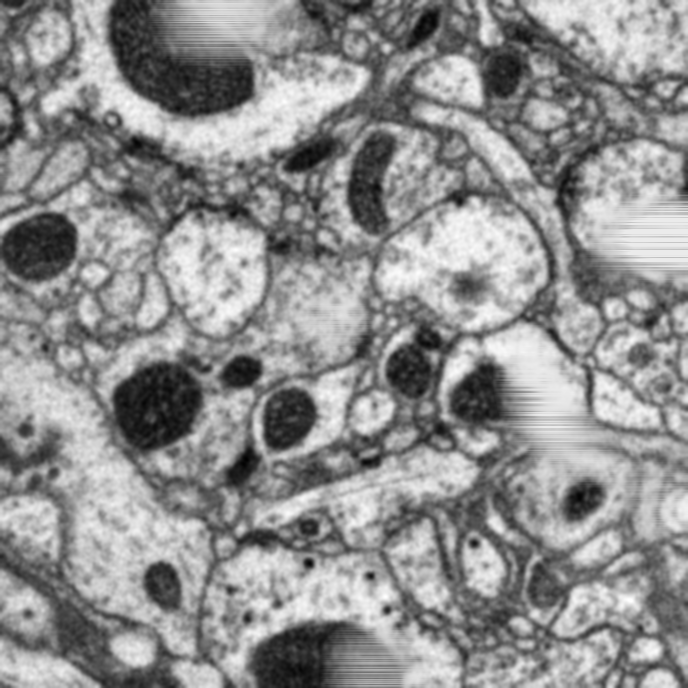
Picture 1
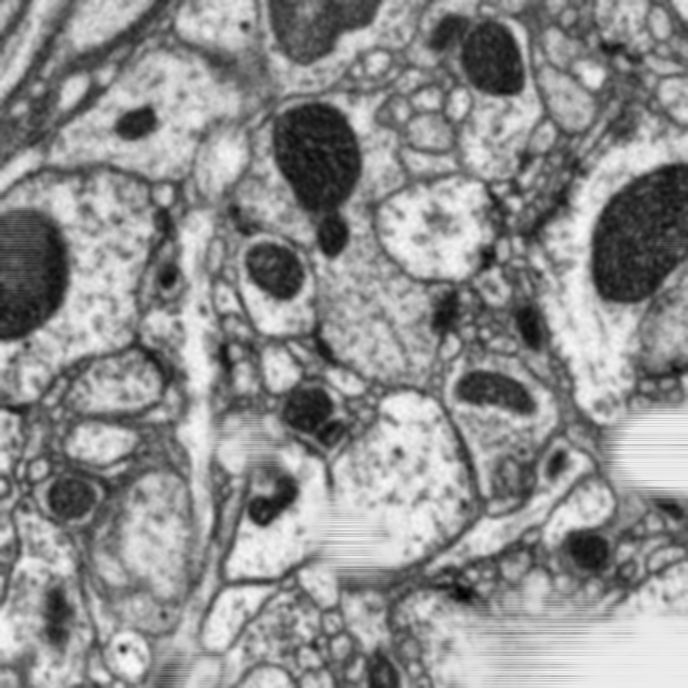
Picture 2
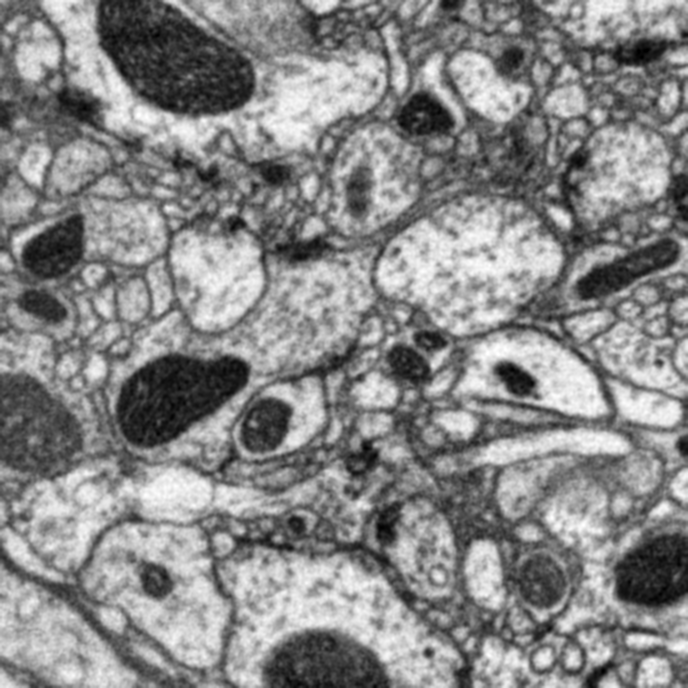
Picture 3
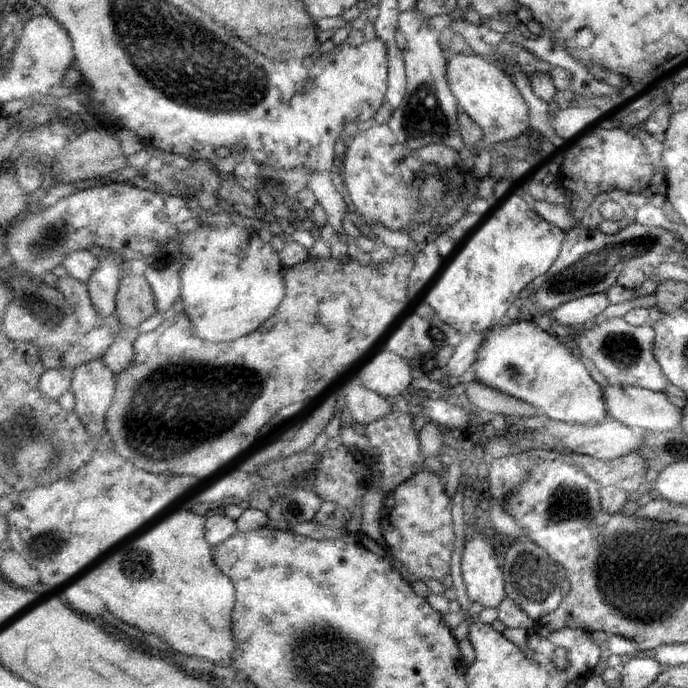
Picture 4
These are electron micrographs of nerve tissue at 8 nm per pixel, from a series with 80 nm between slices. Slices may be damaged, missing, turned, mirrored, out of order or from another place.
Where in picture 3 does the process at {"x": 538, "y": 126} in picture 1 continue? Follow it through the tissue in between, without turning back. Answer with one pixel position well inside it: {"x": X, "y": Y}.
{"x": 567, "y": 102}

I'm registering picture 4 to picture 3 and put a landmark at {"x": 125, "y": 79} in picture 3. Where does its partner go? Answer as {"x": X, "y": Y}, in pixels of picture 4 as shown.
{"x": 137, "y": 77}

